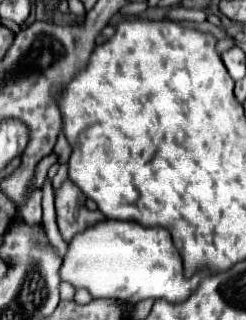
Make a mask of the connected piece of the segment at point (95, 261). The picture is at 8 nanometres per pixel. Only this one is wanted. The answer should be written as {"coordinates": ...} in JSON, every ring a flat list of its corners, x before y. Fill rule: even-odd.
{"coordinates":[[106,220,102,226,90,226,90,230,84,230,68,244,68,252,64,256,60,278,64,282,70,282,74,288,86,288,92,298,116,298,126,300,128,304,138,304,142,300,168,300,172,304,188,300,194,290,198,290,202,276,208,274,206,270,196,272,194,276,184,276,184,264,182,258,172,242,172,236,166,228,144,228,138,222,124,222,124,220]]}

